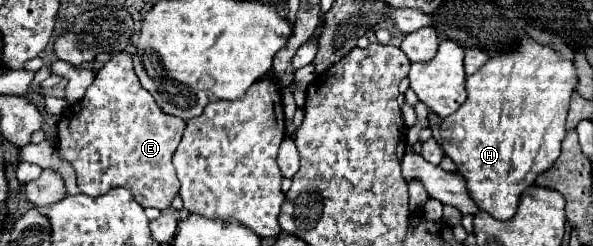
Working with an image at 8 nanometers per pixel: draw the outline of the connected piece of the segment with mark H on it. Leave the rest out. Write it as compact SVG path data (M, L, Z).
M533 38L521 40L515 52L495 56L479 72L467 76L467 100L457 112L443 118L441 146L445 154L457 164L457 172L465 178L467 190L481 210L489 212L497 220L509 220L517 210L521 192L535 182L537 174L545 172L555 162L555 158L559 158L561 142L565 138L569 98L575 86L575 66L561 58L553 48L543 46Z

